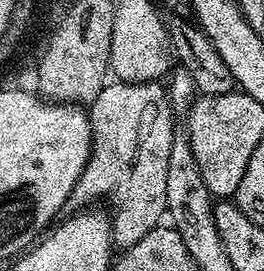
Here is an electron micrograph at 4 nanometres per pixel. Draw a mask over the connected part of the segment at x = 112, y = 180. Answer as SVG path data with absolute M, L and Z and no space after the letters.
M108 81L97 97L89 103L91 120L91 155L71 193L71 202L76 207L87 208L98 198L111 202L111 240L116 247L126 248L137 244L145 232L160 225L167 205L165 204L165 179L169 173L169 154L177 129L173 117L168 87L157 82Z

